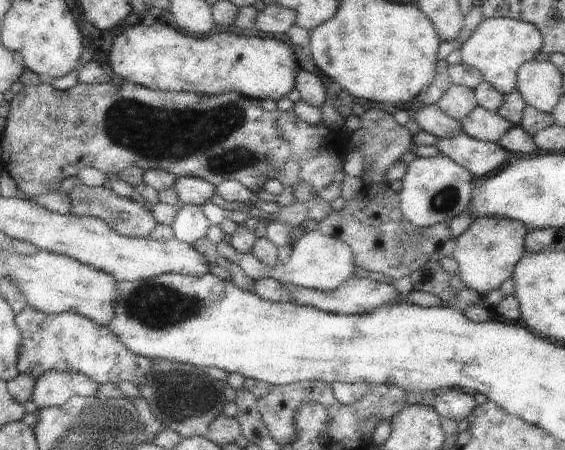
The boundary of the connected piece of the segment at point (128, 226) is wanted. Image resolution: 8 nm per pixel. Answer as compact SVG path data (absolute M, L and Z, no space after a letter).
M82 183L76 184L68 194L70 201L70 209L68 213L77 216L92 216L100 218L111 225L119 234L131 238L148 238L154 227L156 227L155 214L150 213L148 209L144 209L140 203L130 198L124 199L120 197L114 190L110 190L105 186L90 187Z

